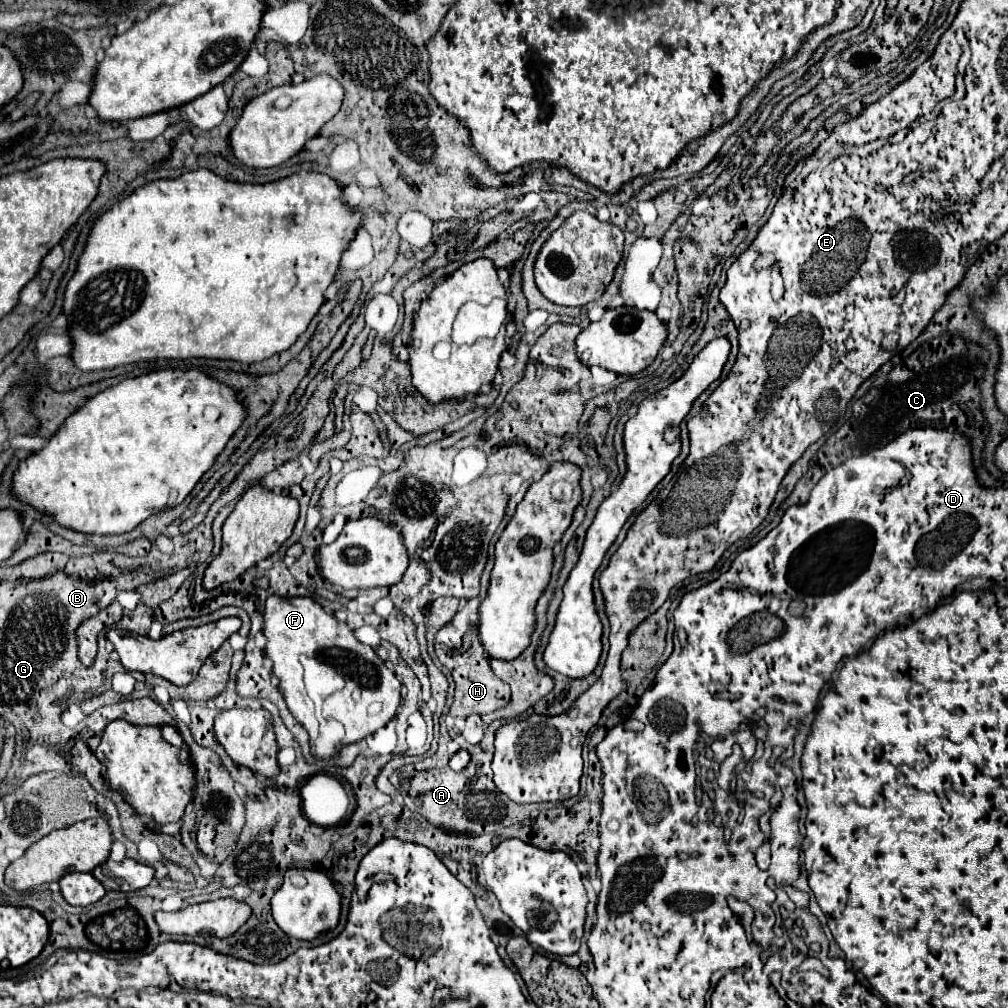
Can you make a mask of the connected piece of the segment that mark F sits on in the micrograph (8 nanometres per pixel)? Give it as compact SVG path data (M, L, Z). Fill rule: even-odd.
M270 595L266 599L266 611L264 611L264 629L262 633L268 637L266 643L266 657L272 659L274 663L274 675L280 679L280 691L286 699L286 705L290 713L304 725L304 729L310 733L310 739L314 741L320 733L318 719L314 715L314 703L306 695L306 685L304 685L304 669L300 663L300 655L316 657L324 661L326 665L334 667L342 679L346 681L346 687L342 689L342 695L346 695L350 701L358 701L358 707L366 709L366 727L360 731L358 725L352 725L350 731L346 731L344 743L356 743L362 733L372 735L378 729L386 727L392 717L396 715L396 709L400 705L400 681L396 675L386 667L386 663L376 655L376 651L360 641L356 641L354 633L346 623L336 621L334 615L326 613L322 605L318 605L312 597L278 597Z

